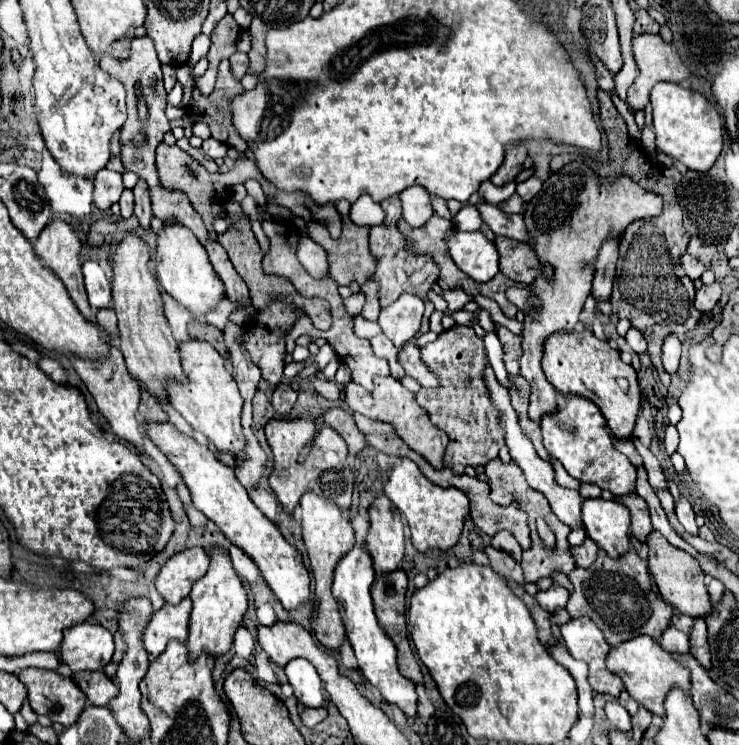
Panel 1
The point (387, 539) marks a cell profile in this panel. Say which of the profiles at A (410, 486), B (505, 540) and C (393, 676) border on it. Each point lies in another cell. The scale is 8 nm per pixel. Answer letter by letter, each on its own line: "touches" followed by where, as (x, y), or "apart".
A: touches (395, 507)
B: apart
C: touches (371, 559)

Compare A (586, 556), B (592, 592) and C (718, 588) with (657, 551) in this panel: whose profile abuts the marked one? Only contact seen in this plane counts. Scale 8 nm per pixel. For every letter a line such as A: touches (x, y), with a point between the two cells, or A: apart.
A: apart
B: touches (655, 588)
C: touches (707, 592)

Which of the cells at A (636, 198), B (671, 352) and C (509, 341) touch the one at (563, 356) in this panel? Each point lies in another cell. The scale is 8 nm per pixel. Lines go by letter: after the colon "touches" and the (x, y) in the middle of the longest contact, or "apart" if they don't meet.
A: touches (542, 357)
B: apart
C: apart

